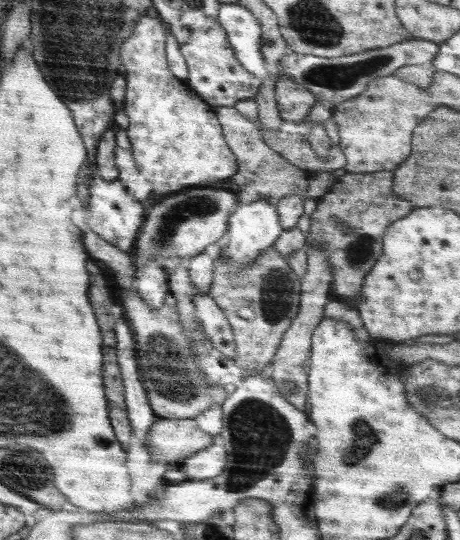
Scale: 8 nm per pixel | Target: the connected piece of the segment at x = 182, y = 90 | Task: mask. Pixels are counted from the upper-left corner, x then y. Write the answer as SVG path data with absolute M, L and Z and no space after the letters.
M140 16L132 35L120 49L120 63L126 69L126 93L123 105L128 116L127 135L138 171L150 183L156 195L174 195L194 188L216 188L228 185L237 172L237 157L228 147L222 126L215 113L215 107L206 103L188 82L178 79L170 72L165 53L164 23L157 17Z

